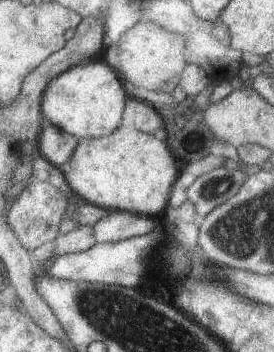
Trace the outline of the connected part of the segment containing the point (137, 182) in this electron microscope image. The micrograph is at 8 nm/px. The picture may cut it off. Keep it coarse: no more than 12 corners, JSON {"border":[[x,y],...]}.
{"border":[[132,96],[62,166],[84,202],[164,216],[181,178],[166,119]]}

